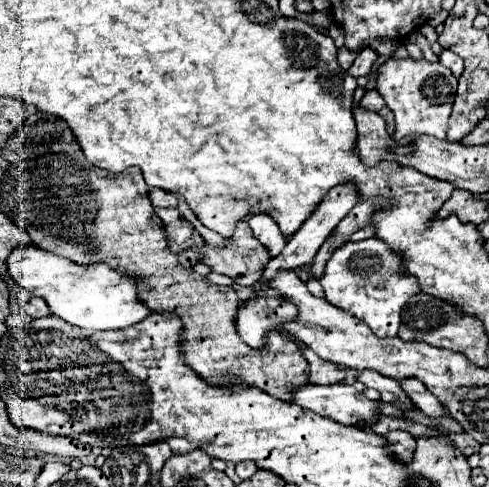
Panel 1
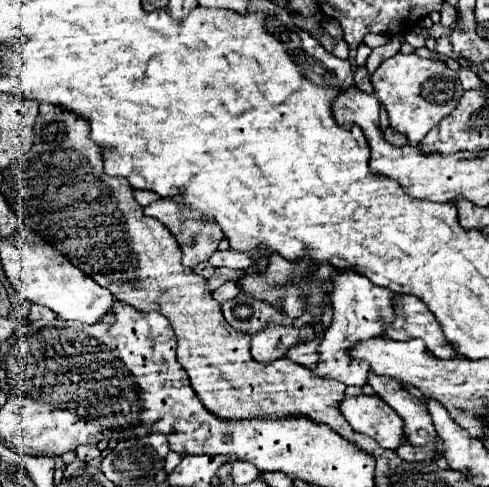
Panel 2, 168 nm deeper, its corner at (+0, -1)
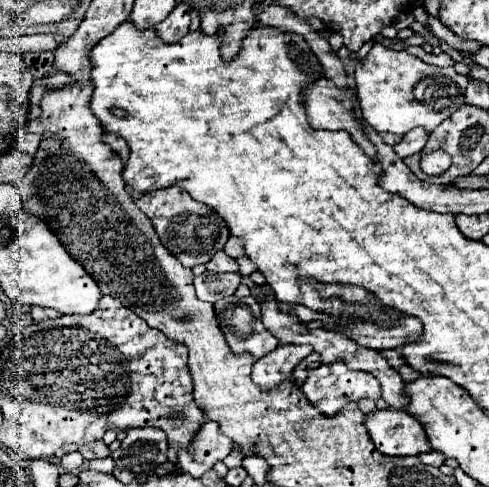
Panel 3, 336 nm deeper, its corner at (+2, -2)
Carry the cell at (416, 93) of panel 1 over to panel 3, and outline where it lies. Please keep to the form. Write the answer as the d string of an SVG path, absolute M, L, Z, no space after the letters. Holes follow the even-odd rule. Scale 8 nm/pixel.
M374 45L372 51L356 65L356 91L360 99L362 117L376 129L404 135L415 127L432 131L448 119L462 103L468 77L456 73L452 67L428 65L422 59L394 51L384 45Z

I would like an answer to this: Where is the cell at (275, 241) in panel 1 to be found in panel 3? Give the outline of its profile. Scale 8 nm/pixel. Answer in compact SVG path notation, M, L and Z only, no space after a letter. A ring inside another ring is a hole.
M218 251L218 253L206 263L206 269L216 273L238 272L239 265L235 259L228 257L224 251Z

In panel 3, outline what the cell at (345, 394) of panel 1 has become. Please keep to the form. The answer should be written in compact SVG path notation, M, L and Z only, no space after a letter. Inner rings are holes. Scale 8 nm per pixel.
M376 409L364 415L364 425L376 449L384 455L420 455L430 451L422 425L406 411Z

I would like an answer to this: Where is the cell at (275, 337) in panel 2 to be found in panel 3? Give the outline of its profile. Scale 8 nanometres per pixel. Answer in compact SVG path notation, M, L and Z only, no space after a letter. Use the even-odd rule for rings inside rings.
M278 345L274 351L254 361L252 379L262 389L276 387L280 381L290 379L292 369L310 353L310 345Z

